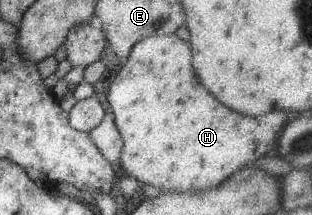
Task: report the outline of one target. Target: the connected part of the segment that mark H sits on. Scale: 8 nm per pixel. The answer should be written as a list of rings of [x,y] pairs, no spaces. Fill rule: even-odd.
[[[175,34],[139,40],[131,48],[128,61],[110,85],[107,99],[123,140],[118,169],[139,180],[142,186],[150,184],[164,192],[196,193],[198,190],[220,186],[242,167],[273,154],[288,118],[286,112],[270,112],[258,118],[248,118],[232,112],[230,108],[224,108],[224,104],[220,104],[200,84],[200,80],[196,80],[196,72],[192,68],[192,50],[188,43]]]

